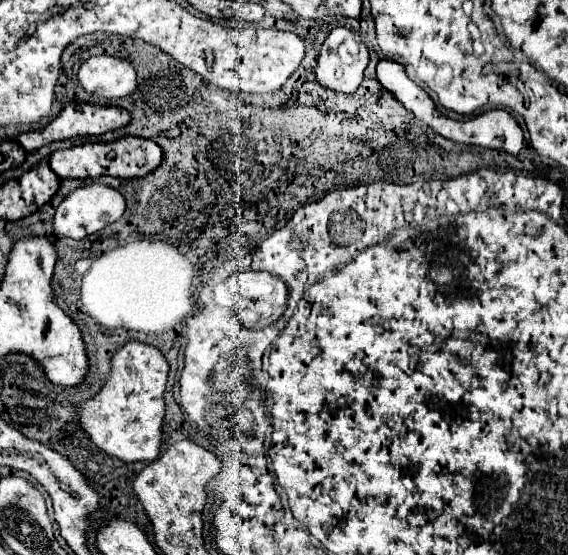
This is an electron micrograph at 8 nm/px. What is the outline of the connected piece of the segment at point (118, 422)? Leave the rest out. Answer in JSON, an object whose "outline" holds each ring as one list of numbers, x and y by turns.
{"outline":[[132,340,114,354,112,372,102,392,98,392,92,400,84,402,82,406,76,408,70,404,52,404,30,392,24,394,22,402,32,408,48,408,62,422,78,420,80,426,88,432,90,440,110,456,116,456,124,462,152,462,158,456,160,448,166,378,168,362,160,354,160,350]]}

